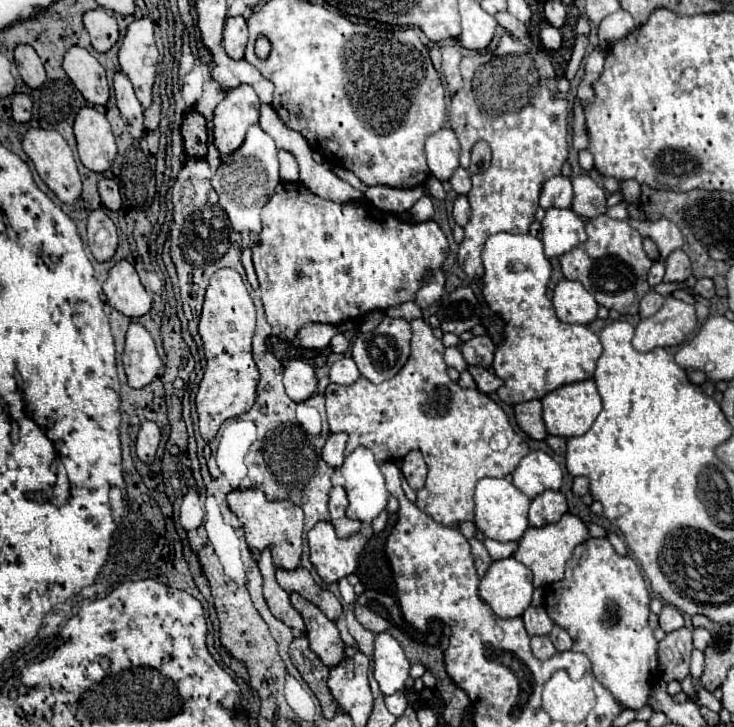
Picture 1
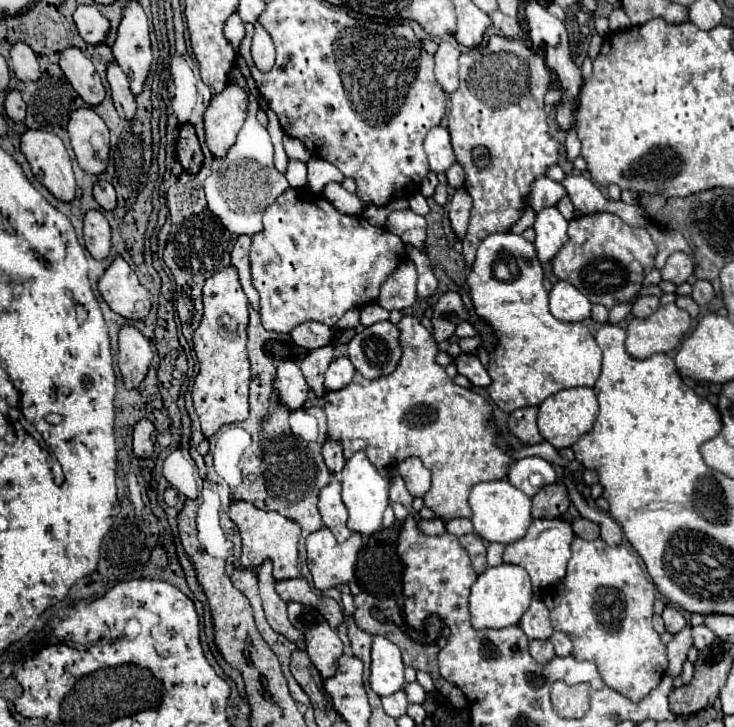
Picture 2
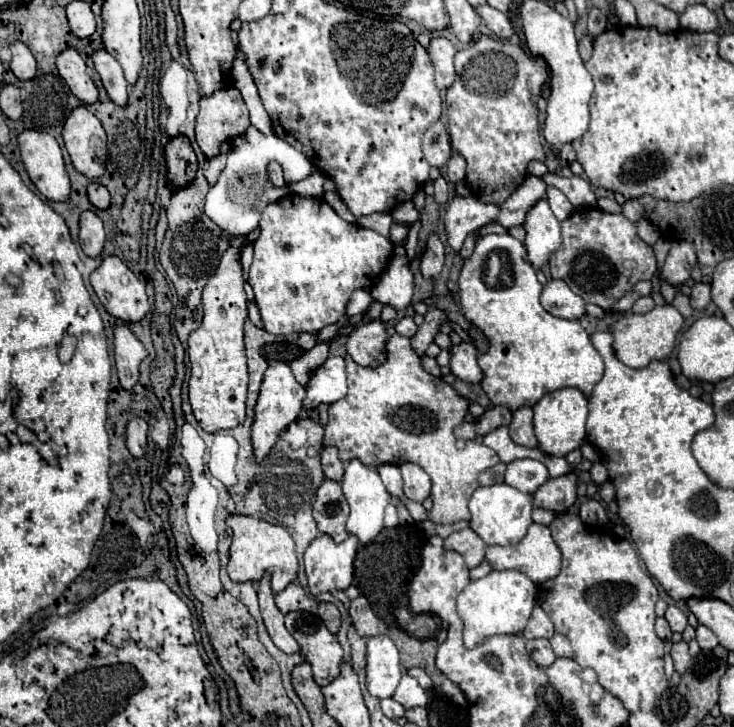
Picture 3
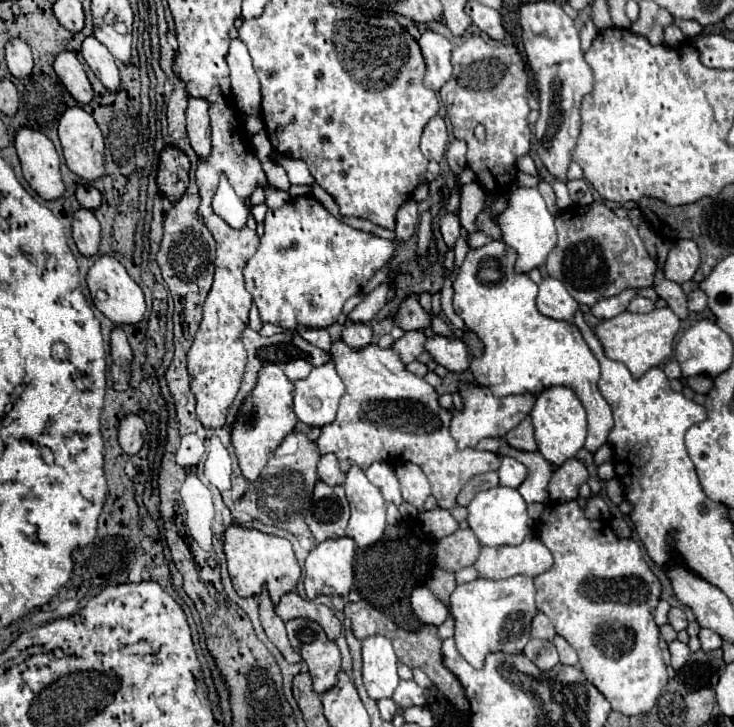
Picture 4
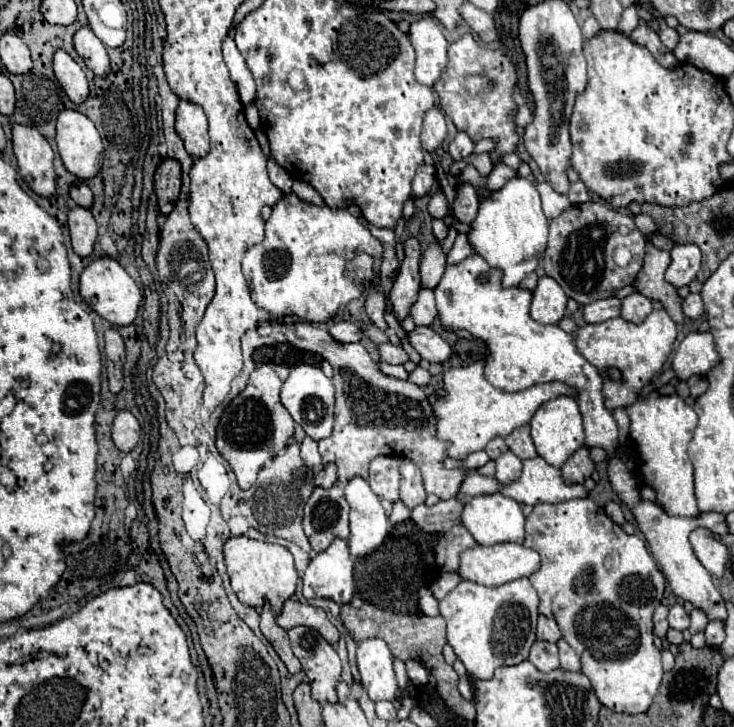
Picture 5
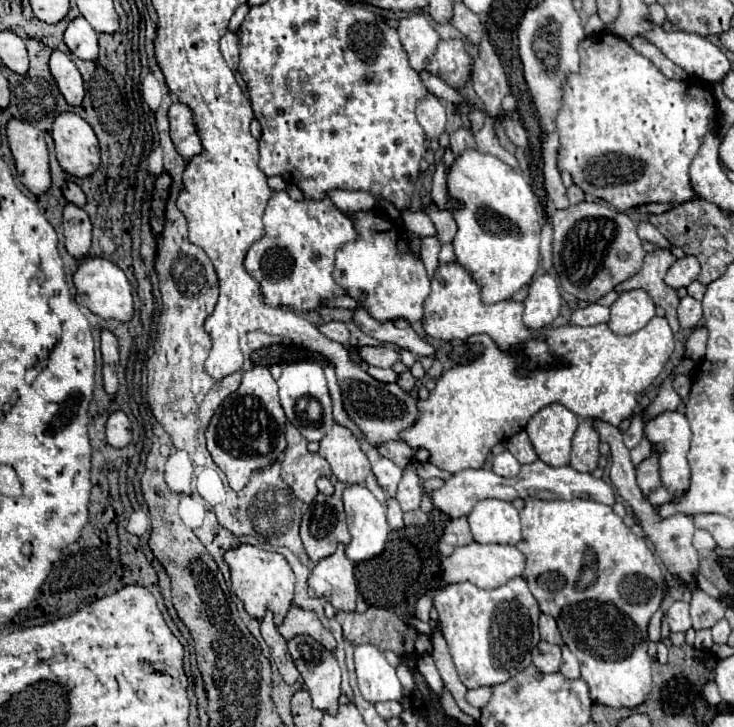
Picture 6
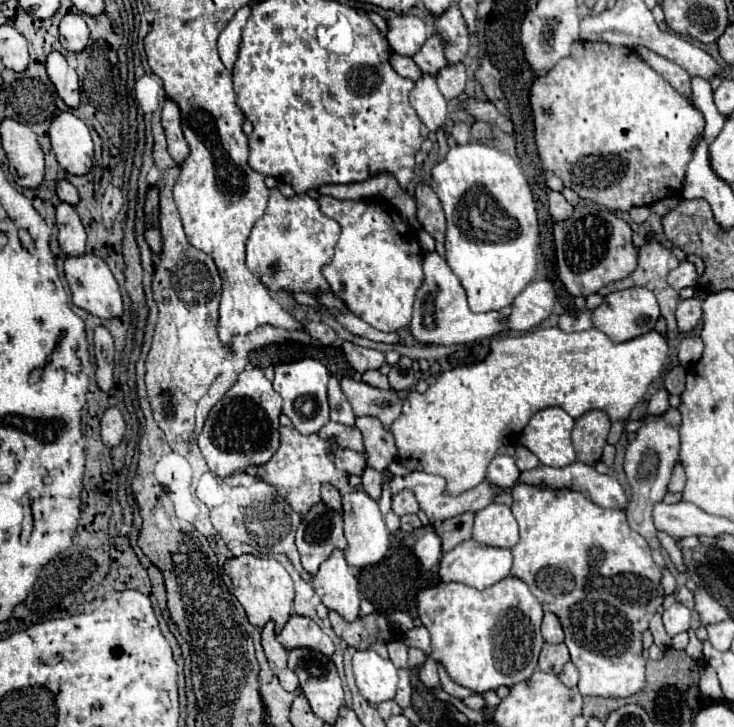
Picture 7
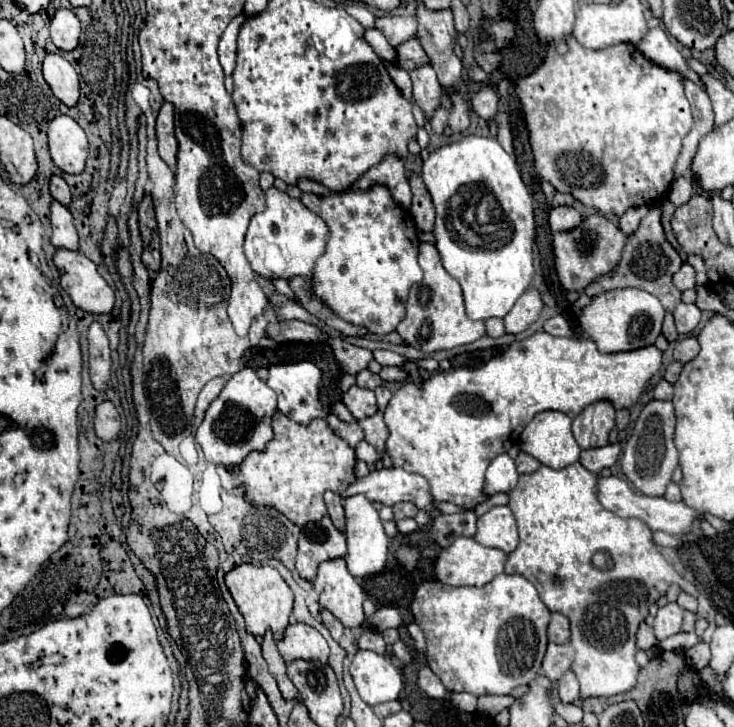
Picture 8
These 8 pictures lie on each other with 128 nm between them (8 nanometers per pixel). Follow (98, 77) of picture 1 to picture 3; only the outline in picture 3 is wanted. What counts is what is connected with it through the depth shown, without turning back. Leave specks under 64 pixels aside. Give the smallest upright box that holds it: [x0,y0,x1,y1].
[56,50,98,104]

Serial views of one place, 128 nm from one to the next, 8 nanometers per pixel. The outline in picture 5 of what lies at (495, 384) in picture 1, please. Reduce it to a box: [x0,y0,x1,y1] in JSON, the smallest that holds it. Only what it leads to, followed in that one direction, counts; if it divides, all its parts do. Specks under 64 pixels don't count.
[406,326,452,362]

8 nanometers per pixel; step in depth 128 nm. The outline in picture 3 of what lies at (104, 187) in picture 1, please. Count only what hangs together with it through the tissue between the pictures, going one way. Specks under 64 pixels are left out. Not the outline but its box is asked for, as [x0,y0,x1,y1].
[88,182,110,210]

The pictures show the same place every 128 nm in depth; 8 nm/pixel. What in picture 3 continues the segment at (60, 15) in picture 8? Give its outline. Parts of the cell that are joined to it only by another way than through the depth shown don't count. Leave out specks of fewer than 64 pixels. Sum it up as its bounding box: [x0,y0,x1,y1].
[92,50,128,106]

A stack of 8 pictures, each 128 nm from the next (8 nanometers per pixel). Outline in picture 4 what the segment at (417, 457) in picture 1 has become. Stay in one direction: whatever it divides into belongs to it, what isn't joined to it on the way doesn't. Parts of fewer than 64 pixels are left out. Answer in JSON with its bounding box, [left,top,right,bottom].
[396,462,430,510]

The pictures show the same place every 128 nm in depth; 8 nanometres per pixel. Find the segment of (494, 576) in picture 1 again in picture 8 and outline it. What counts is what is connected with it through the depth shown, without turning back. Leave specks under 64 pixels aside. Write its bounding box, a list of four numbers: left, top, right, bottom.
[410,574,550,696]

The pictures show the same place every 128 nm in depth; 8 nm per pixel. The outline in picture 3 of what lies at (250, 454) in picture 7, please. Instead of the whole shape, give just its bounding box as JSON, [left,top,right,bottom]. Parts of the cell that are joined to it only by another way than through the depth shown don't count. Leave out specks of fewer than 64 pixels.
[252,362,306,462]

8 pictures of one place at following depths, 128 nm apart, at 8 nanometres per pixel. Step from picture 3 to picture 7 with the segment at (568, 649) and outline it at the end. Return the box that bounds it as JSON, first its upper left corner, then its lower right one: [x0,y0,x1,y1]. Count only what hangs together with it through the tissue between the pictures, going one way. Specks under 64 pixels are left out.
[560,662,578,686]

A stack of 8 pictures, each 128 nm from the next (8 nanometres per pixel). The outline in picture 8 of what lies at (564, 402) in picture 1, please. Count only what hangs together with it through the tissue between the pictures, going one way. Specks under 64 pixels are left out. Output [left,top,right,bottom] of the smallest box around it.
[520,410,580,470]

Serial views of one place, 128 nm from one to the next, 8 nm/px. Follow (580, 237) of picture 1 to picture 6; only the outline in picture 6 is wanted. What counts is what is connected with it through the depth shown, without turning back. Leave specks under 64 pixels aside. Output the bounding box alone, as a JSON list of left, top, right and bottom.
[446,148,540,304]

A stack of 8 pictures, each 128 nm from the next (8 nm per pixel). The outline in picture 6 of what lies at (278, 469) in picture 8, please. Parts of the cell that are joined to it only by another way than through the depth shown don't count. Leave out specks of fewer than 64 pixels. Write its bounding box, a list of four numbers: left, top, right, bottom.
[280,422,332,504]

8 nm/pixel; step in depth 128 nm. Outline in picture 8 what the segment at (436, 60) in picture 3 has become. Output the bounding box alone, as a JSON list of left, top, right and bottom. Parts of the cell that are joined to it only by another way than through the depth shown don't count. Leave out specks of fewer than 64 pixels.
[376,16,416,46]

